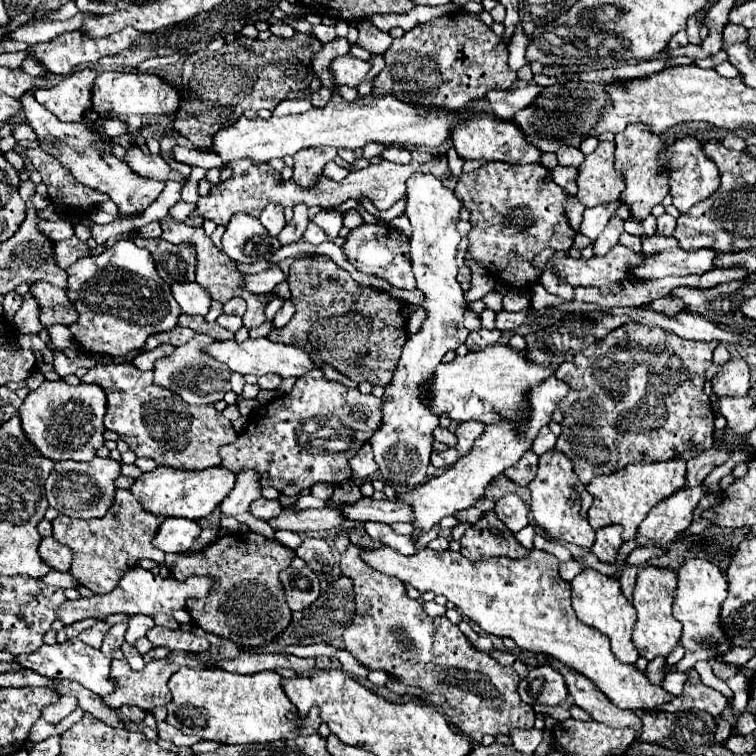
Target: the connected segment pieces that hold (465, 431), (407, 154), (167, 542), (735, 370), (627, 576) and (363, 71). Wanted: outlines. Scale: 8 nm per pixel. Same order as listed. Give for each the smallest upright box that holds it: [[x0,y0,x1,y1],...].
[[457,421,485,455],[379,147,411,163],[153,519,201,553],[711,357,751,397],[621,565,637,599],[331,55,371,87]]

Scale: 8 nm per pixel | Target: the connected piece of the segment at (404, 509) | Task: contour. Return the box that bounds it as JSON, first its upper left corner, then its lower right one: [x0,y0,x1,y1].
[341,497,413,525]

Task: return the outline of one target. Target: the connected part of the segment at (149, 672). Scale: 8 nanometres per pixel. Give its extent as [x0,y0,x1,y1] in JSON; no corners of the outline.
[103,633,243,713]

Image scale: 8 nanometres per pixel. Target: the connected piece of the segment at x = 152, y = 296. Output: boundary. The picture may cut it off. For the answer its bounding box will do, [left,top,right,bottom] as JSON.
[67,247,181,357]

